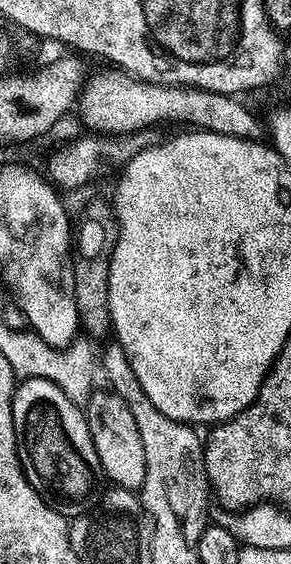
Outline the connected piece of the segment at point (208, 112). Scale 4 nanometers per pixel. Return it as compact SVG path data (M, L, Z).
M114 70L115 72L99 72L83 88L83 93L78 93L77 108L79 104L79 116L83 119L83 124L95 134L106 134L111 138L123 138L128 134L150 129L150 124L163 124L166 120L184 120L184 125L198 126L203 130L220 132L223 136L230 136L236 132L238 135L247 138L258 130L259 124L255 121L255 116L251 112L246 112L238 104L236 97L231 94L221 92L210 92L204 88L194 86L176 86L171 84L150 84L147 80L138 80L137 77L131 76L130 71Z

